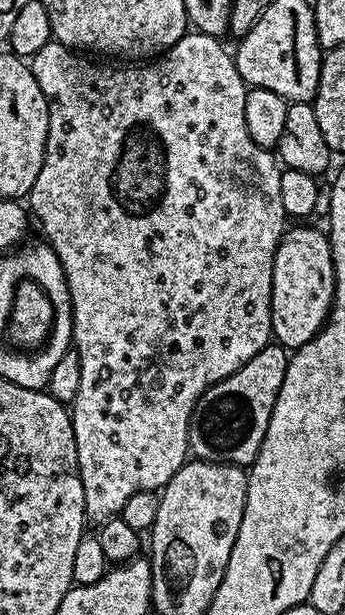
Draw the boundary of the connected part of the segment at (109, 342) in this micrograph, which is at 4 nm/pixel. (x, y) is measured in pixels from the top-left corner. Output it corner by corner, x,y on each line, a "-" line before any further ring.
186,33
166,52
166,57
157,58
147,65
113,65
108,61
97,61
87,54
74,51
72,48
55,41
42,45
42,49
38,49
38,53
30,56
32,72
48,102
48,136
46,137
46,149
44,150
42,169
38,169
38,177
27,193
26,203
29,203
27,203
27,206
30,208
35,222
37,219
40,222
41,229
44,230
45,236
43,235
43,238
62,265
64,276
68,282
70,301
72,302
72,342
74,350
76,350
78,357
82,361
82,381
78,384
78,397
70,404
70,414
74,437
76,438
78,469
82,477
84,518
89,524
99,525
106,522
107,519
117,518
122,505
126,505
126,501
130,501
130,497
134,497
134,493
142,493
143,491
159,492
168,484
170,477
174,477
174,473
178,473
178,469
189,462
188,434
190,433
190,417
192,416
192,411
196,408
196,402
202,397
204,390
207,387
211,387
212,384
230,377
230,373
234,373
242,365
246,365
246,361
250,361
250,357
254,357
262,348
269,346
272,339
274,253
278,249
280,239
284,236
286,230
286,224
284,224
286,216
282,209
282,185
280,184
282,167
278,162
277,156
269,148
258,146
254,141
254,137
250,137
250,133
246,129
246,97
248,96
249,88
246,86
244,78
238,73
233,52
229,48
227,51
220,43
223,42
214,35

